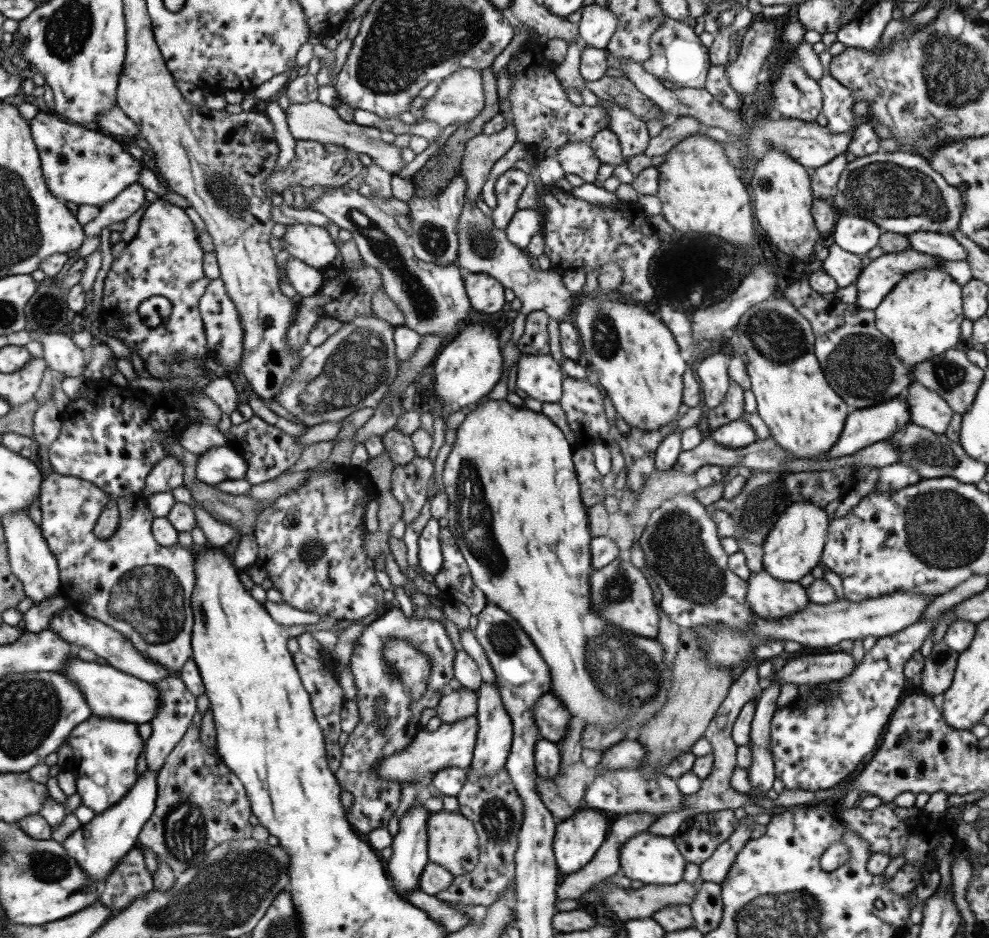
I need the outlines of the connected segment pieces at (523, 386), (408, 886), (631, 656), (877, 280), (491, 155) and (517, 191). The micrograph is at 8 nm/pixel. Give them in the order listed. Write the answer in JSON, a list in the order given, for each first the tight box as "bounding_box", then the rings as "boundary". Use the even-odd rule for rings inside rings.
[{"bounding_box":[516,353,563,403],"boundary":[[[549,353],[521,354],[516,362],[516,388],[539,402],[557,403],[561,398],[563,372]]]},{"bounding_box":[387,804,430,898],"boundary":[[[421,804],[409,807],[403,813],[401,819],[398,820],[398,831],[393,836],[389,846],[391,854],[387,862],[387,870],[391,876],[390,886],[393,888],[393,892],[397,893],[401,898],[406,898],[411,890],[418,888],[419,875],[428,862],[426,857],[427,835],[425,834],[425,820],[427,820],[430,813]]]},{"bounding_box":[441,398,671,739],"boundary":[[[505,398],[487,399],[479,403],[463,417],[463,421],[455,429],[455,441],[451,446],[451,452],[447,454],[447,458],[443,462],[443,471],[441,472],[443,487],[441,490],[448,499],[448,507],[444,515],[448,521],[446,528],[452,534],[459,551],[465,559],[473,585],[479,588],[488,603],[497,605],[511,618],[515,619],[519,623],[519,627],[527,633],[531,643],[537,647],[539,655],[549,667],[549,675],[551,675],[549,692],[553,693],[563,703],[570,716],[577,716],[577,718],[583,720],[585,727],[605,725],[619,720],[627,722],[626,739],[636,739],[641,723],[649,719],[653,713],[659,711],[659,707],[663,706],[663,701],[667,697],[667,691],[671,686],[669,684],[669,681],[671,681],[671,667],[665,666],[663,648],[656,639],[633,637],[633,640],[631,640],[631,635],[615,628],[613,624],[609,624],[601,616],[595,616],[597,612],[591,610],[587,592],[587,579],[589,579],[587,574],[592,572],[591,552],[589,552],[591,536],[587,527],[587,508],[580,502],[578,483],[572,464],[572,453],[571,446],[567,443],[567,439],[565,439],[561,430],[544,414],[527,410],[525,407],[515,407],[507,402]]]},{"bounding_box":[854,249,943,311],"boundary":[[[912,249],[897,253],[884,253],[875,260],[870,260],[866,266],[862,267],[854,282],[855,290],[857,290],[855,307],[872,311],[891,291],[895,283],[903,278],[903,275],[925,267],[943,270],[939,258]]]},{"bounding_box":[459,121,516,202],"boundary":[[[512,121],[498,132],[484,135],[479,133],[468,139],[460,160],[459,172],[465,177],[465,197],[475,202],[476,196],[489,176],[491,166],[511,148],[516,141],[515,126]]]},{"bounding_box":[490,168,528,229],"boundary":[[[510,168],[497,176],[494,183],[495,208],[490,215],[495,227],[504,229],[517,210],[517,199],[521,194],[528,175],[520,169]]]}]

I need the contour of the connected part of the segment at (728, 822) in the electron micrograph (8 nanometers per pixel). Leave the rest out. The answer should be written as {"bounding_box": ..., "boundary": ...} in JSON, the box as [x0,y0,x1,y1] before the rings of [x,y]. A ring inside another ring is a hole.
{"bounding_box":[672,809,737,866],"boundary":[[[731,809],[695,814],[683,820],[672,840],[686,862],[699,866],[737,826]]]}

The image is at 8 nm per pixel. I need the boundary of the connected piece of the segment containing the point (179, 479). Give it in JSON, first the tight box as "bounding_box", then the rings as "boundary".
{"bounding_box":[139,454,183,497],"boundary":[[[168,454],[161,458],[145,476],[144,486],[139,496],[146,497],[157,492],[170,492],[177,486],[183,486],[183,466],[177,458]]]}

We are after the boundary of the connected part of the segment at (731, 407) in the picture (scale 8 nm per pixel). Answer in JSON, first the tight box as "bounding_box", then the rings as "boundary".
{"bounding_box":[706,380,744,431],"boundary":[[[729,380],[729,386],[723,400],[715,408],[707,410],[706,417],[710,431],[738,419],[744,413],[742,407],[743,391],[733,380]]]}

